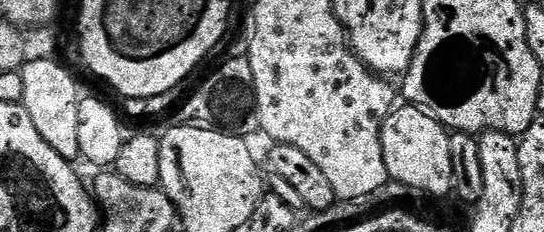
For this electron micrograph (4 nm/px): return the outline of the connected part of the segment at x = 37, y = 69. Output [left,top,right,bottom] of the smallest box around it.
[20,56,80,160]

